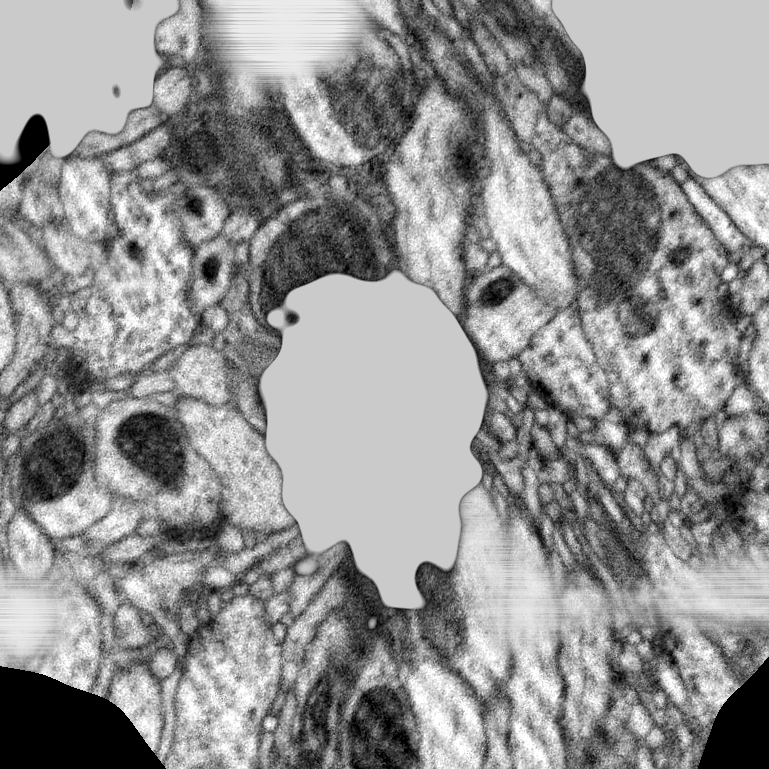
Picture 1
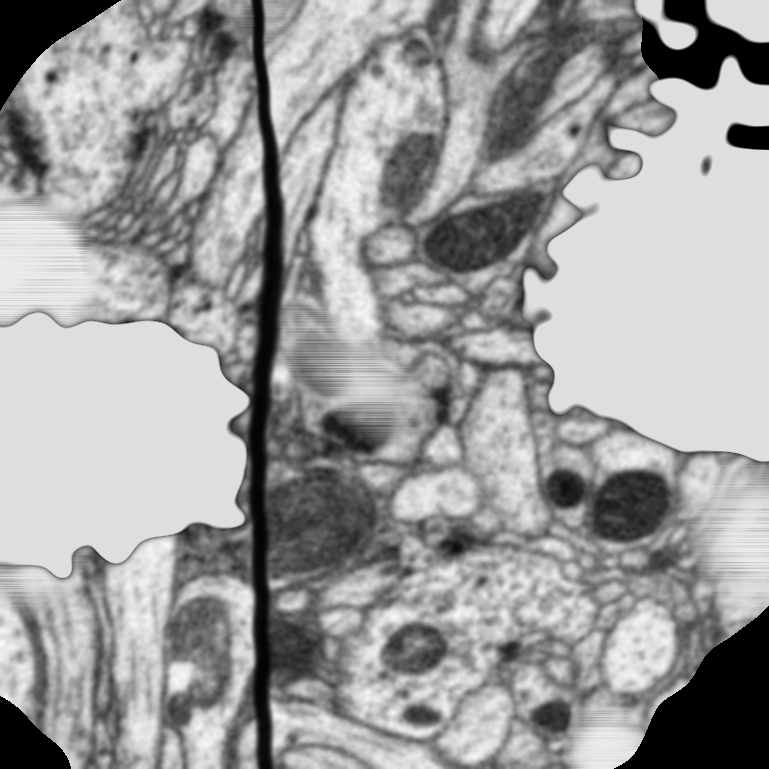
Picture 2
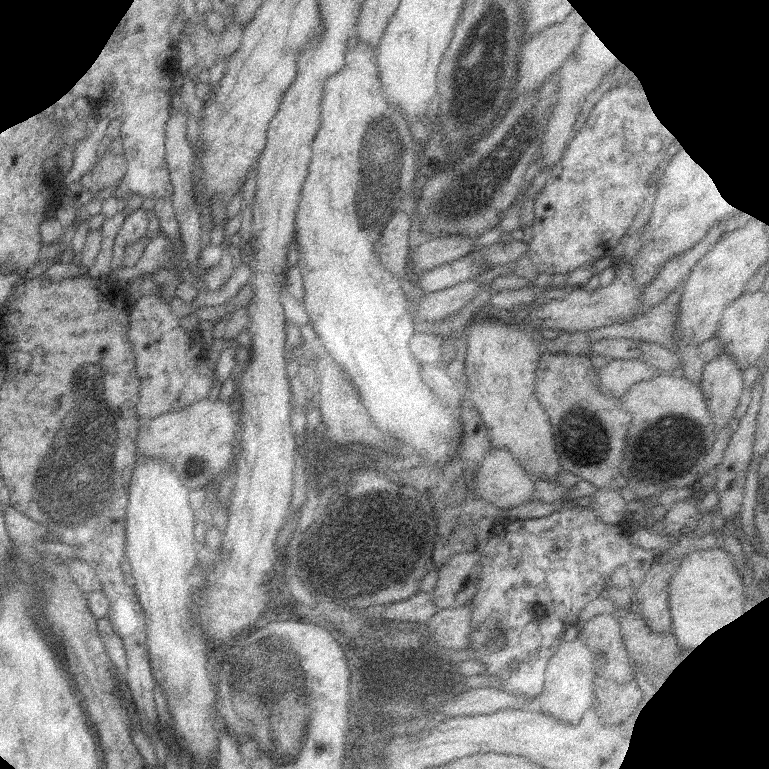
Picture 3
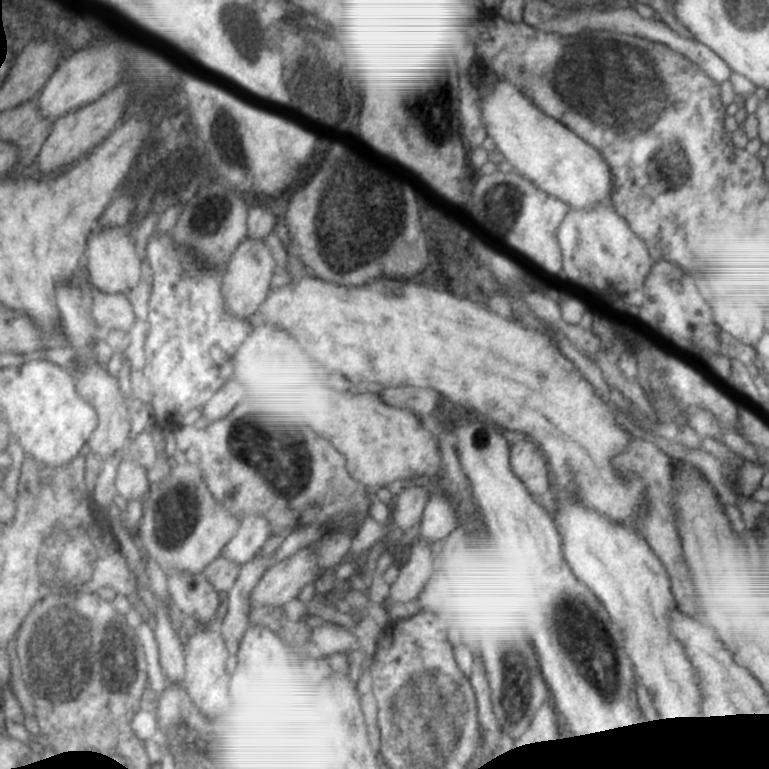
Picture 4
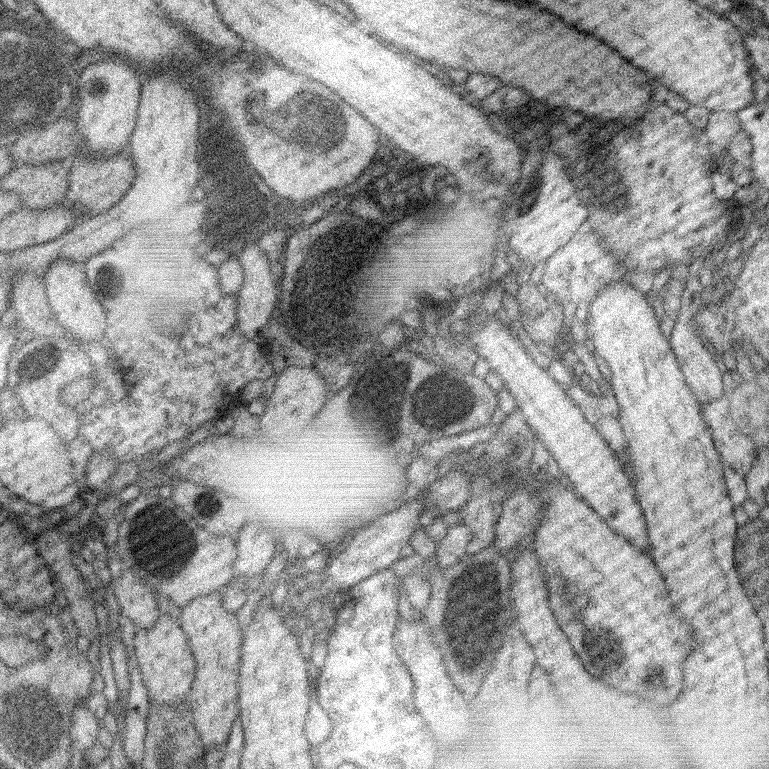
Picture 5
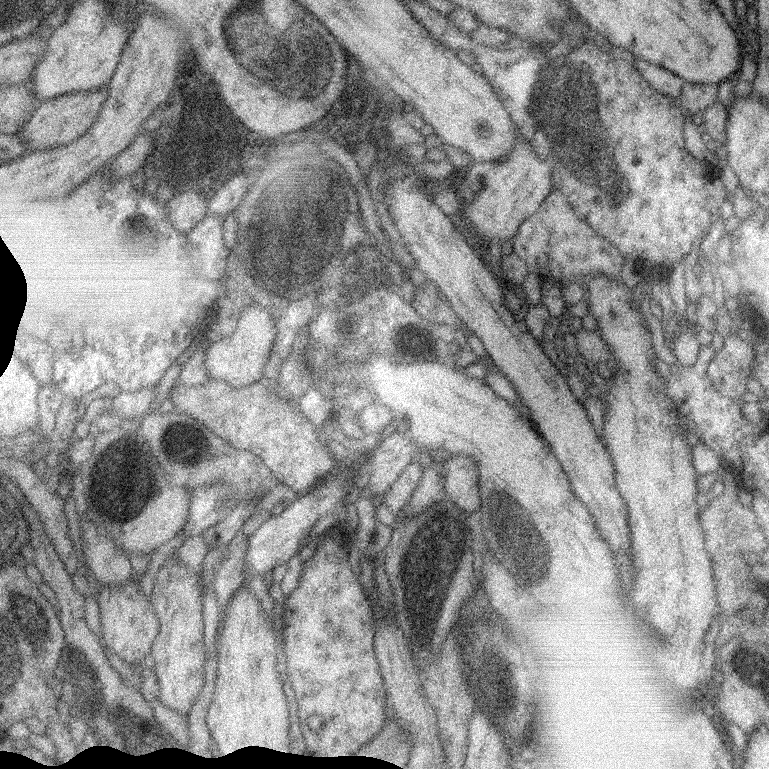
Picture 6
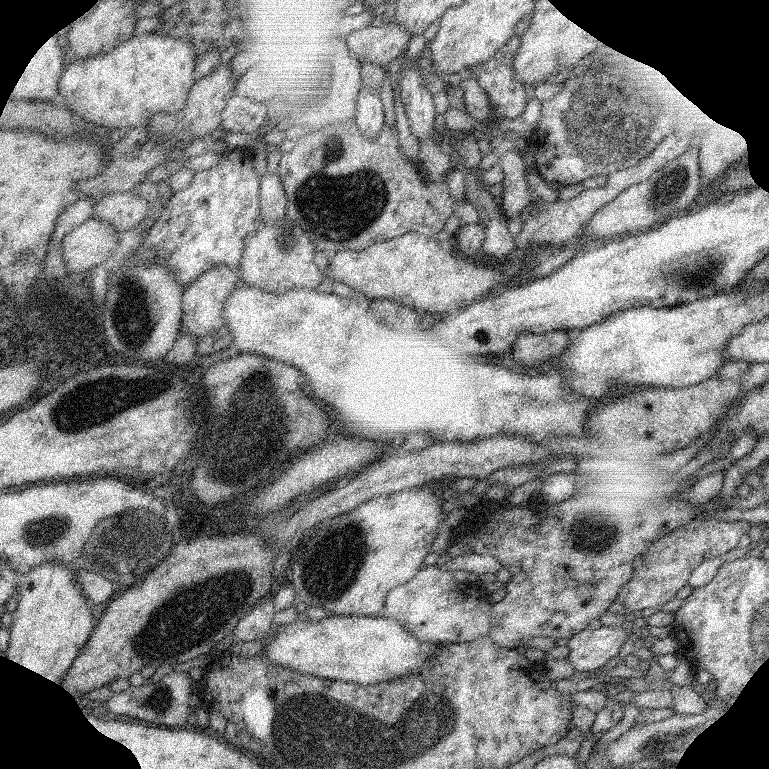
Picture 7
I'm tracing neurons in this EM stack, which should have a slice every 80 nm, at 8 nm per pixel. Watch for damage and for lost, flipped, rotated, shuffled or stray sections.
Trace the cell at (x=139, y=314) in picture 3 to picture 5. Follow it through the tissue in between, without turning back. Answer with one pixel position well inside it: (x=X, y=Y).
(x=579, y=269)

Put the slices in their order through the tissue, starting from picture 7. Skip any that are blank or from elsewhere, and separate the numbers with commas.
7, 4, 1, 3, 6, 2, 5

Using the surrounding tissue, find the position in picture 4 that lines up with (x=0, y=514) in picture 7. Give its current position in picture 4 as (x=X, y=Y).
(x=200, y=20)

